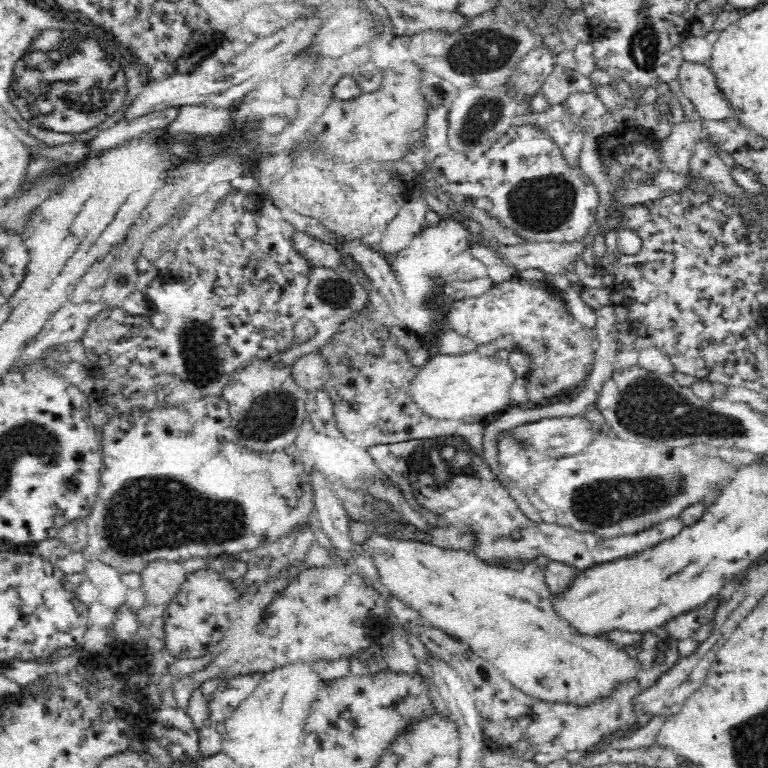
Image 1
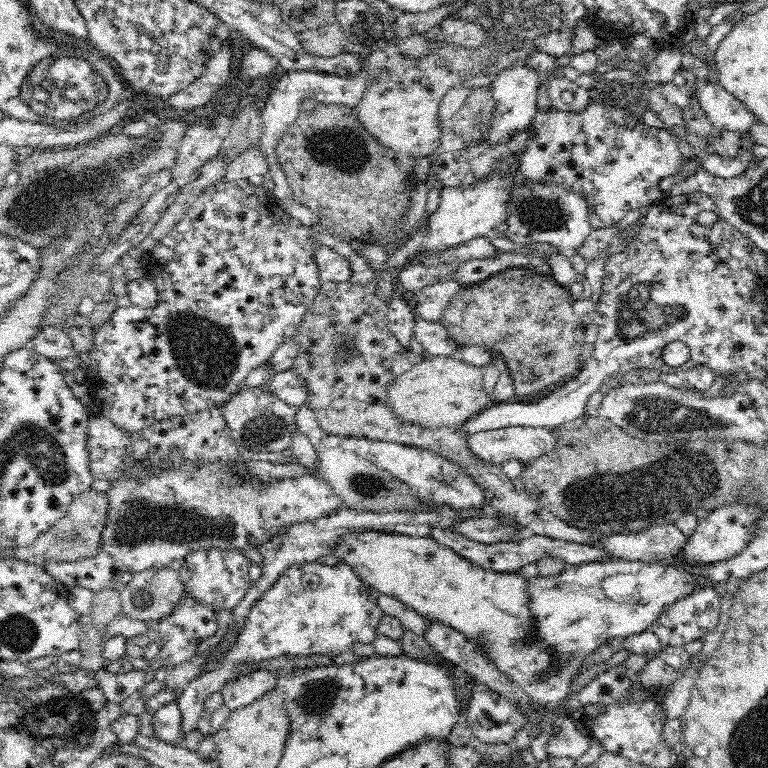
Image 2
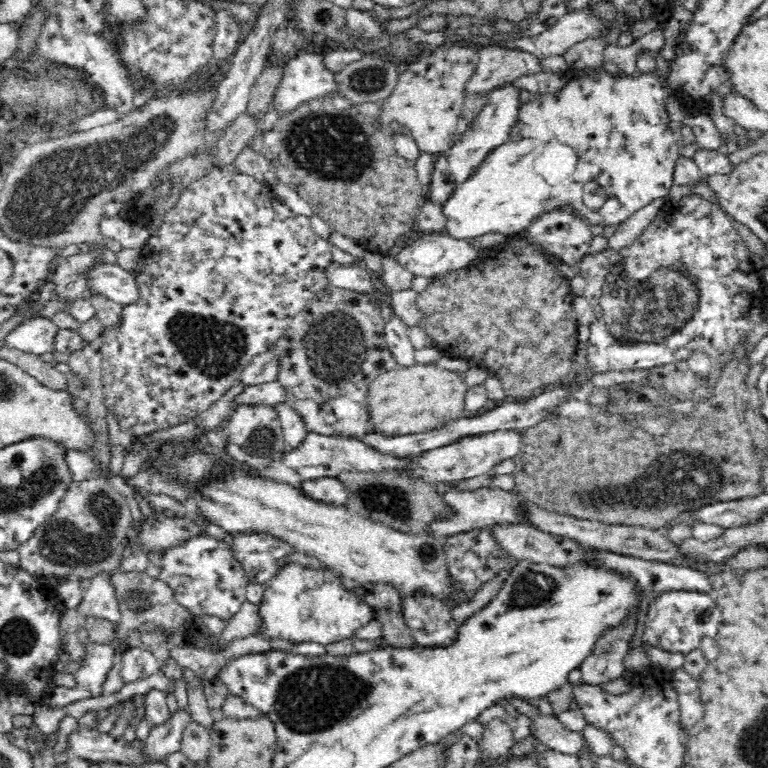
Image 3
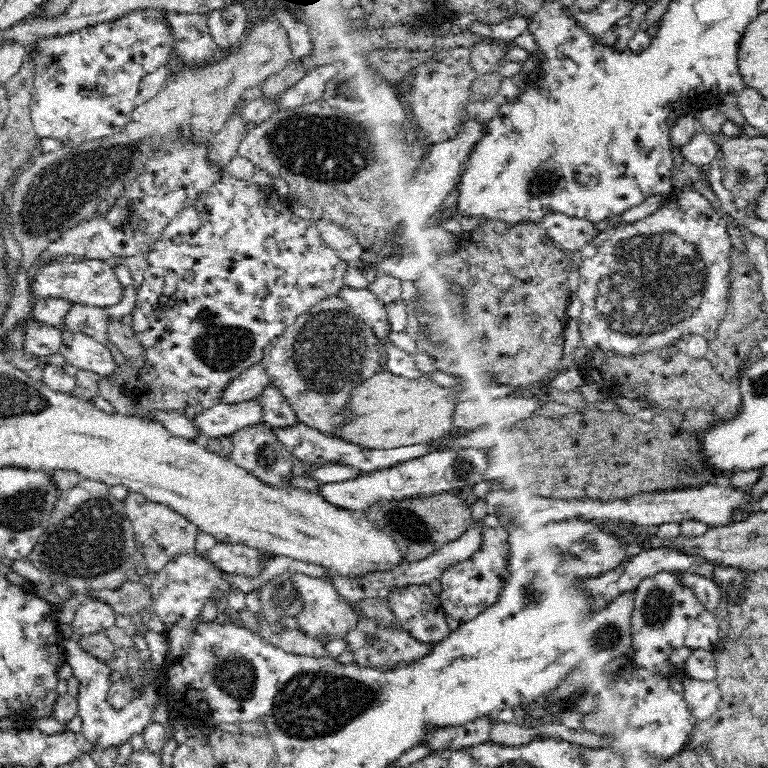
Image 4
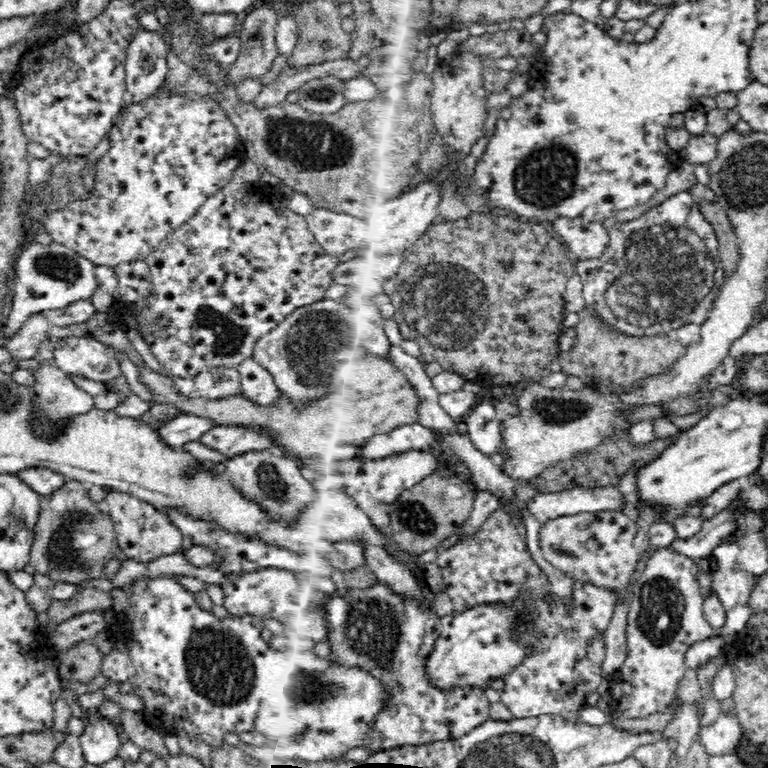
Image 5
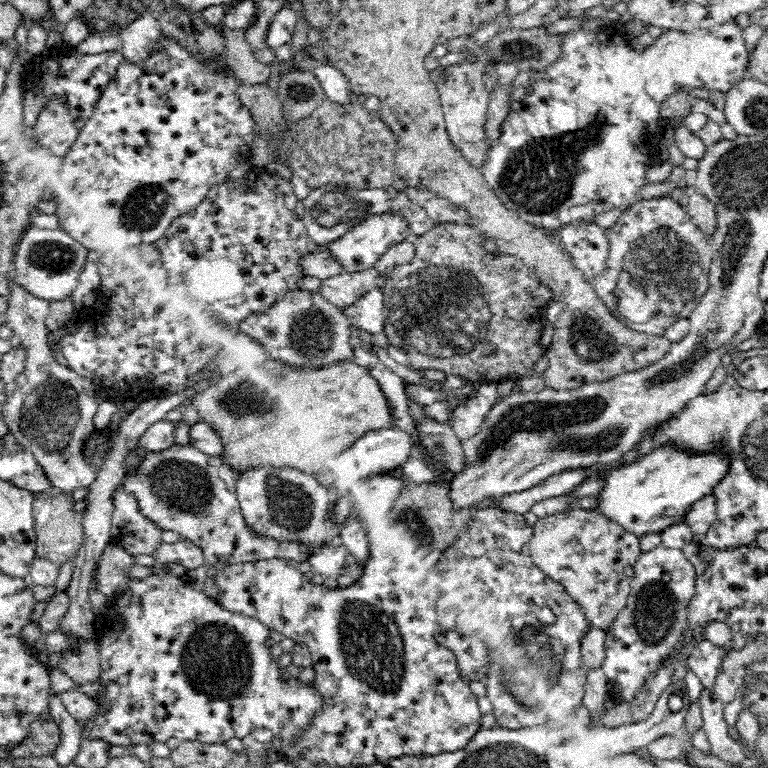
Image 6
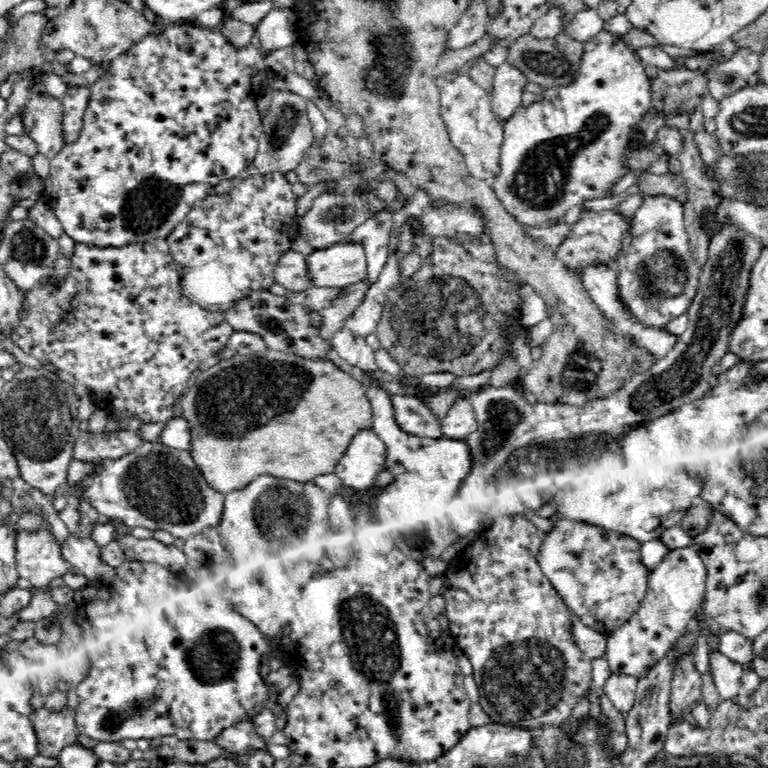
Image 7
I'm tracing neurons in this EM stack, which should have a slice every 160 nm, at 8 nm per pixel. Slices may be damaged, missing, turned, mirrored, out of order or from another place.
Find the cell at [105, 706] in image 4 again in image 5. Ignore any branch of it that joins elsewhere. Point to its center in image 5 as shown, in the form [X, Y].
[101, 742]

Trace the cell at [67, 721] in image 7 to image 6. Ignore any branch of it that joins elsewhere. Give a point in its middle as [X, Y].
[44, 737]

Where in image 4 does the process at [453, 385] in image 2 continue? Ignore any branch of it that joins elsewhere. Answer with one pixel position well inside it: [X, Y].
[390, 411]

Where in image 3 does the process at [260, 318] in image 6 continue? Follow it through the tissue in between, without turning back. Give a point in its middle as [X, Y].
[330, 355]

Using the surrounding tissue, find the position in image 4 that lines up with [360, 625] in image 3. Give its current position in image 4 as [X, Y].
[363, 632]

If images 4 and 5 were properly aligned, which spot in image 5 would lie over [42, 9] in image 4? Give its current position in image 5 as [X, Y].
[38, 10]

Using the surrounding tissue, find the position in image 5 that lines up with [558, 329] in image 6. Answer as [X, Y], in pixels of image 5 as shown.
[563, 325]

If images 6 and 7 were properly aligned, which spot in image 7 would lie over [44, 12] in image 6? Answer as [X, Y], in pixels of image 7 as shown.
[43, 18]

